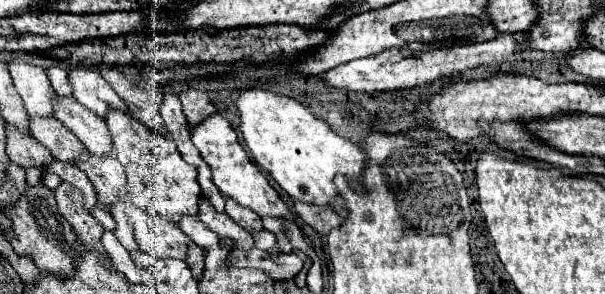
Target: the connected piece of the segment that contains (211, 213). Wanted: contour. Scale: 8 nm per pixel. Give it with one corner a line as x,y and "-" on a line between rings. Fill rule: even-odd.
202,197
202,199
200,199
198,217
200,217
200,221
202,221
208,229
212,229
218,237
234,239
234,241
238,243
238,249
244,249
244,251
252,249
250,235
248,235
238,223
234,223
226,213
218,213
218,211
210,205
208,197

